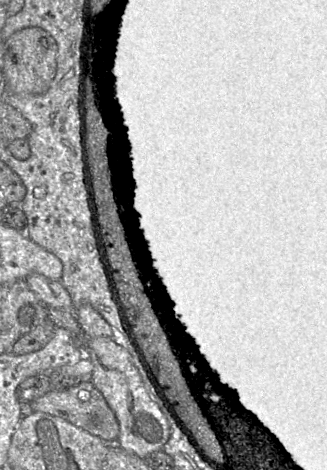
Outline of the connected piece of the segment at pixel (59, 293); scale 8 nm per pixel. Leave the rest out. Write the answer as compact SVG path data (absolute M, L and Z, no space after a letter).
M35 273L27 276L25 281L47 308L74 310L71 297L60 281Z

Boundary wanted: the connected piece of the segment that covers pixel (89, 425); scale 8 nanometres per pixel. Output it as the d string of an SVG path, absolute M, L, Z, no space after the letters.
M80 380L76 386L64 391L49 391L44 396L30 404L24 404L24 406L29 406L32 411L62 418L107 443L116 443L117 441L119 435L117 418L102 393L90 380Z

